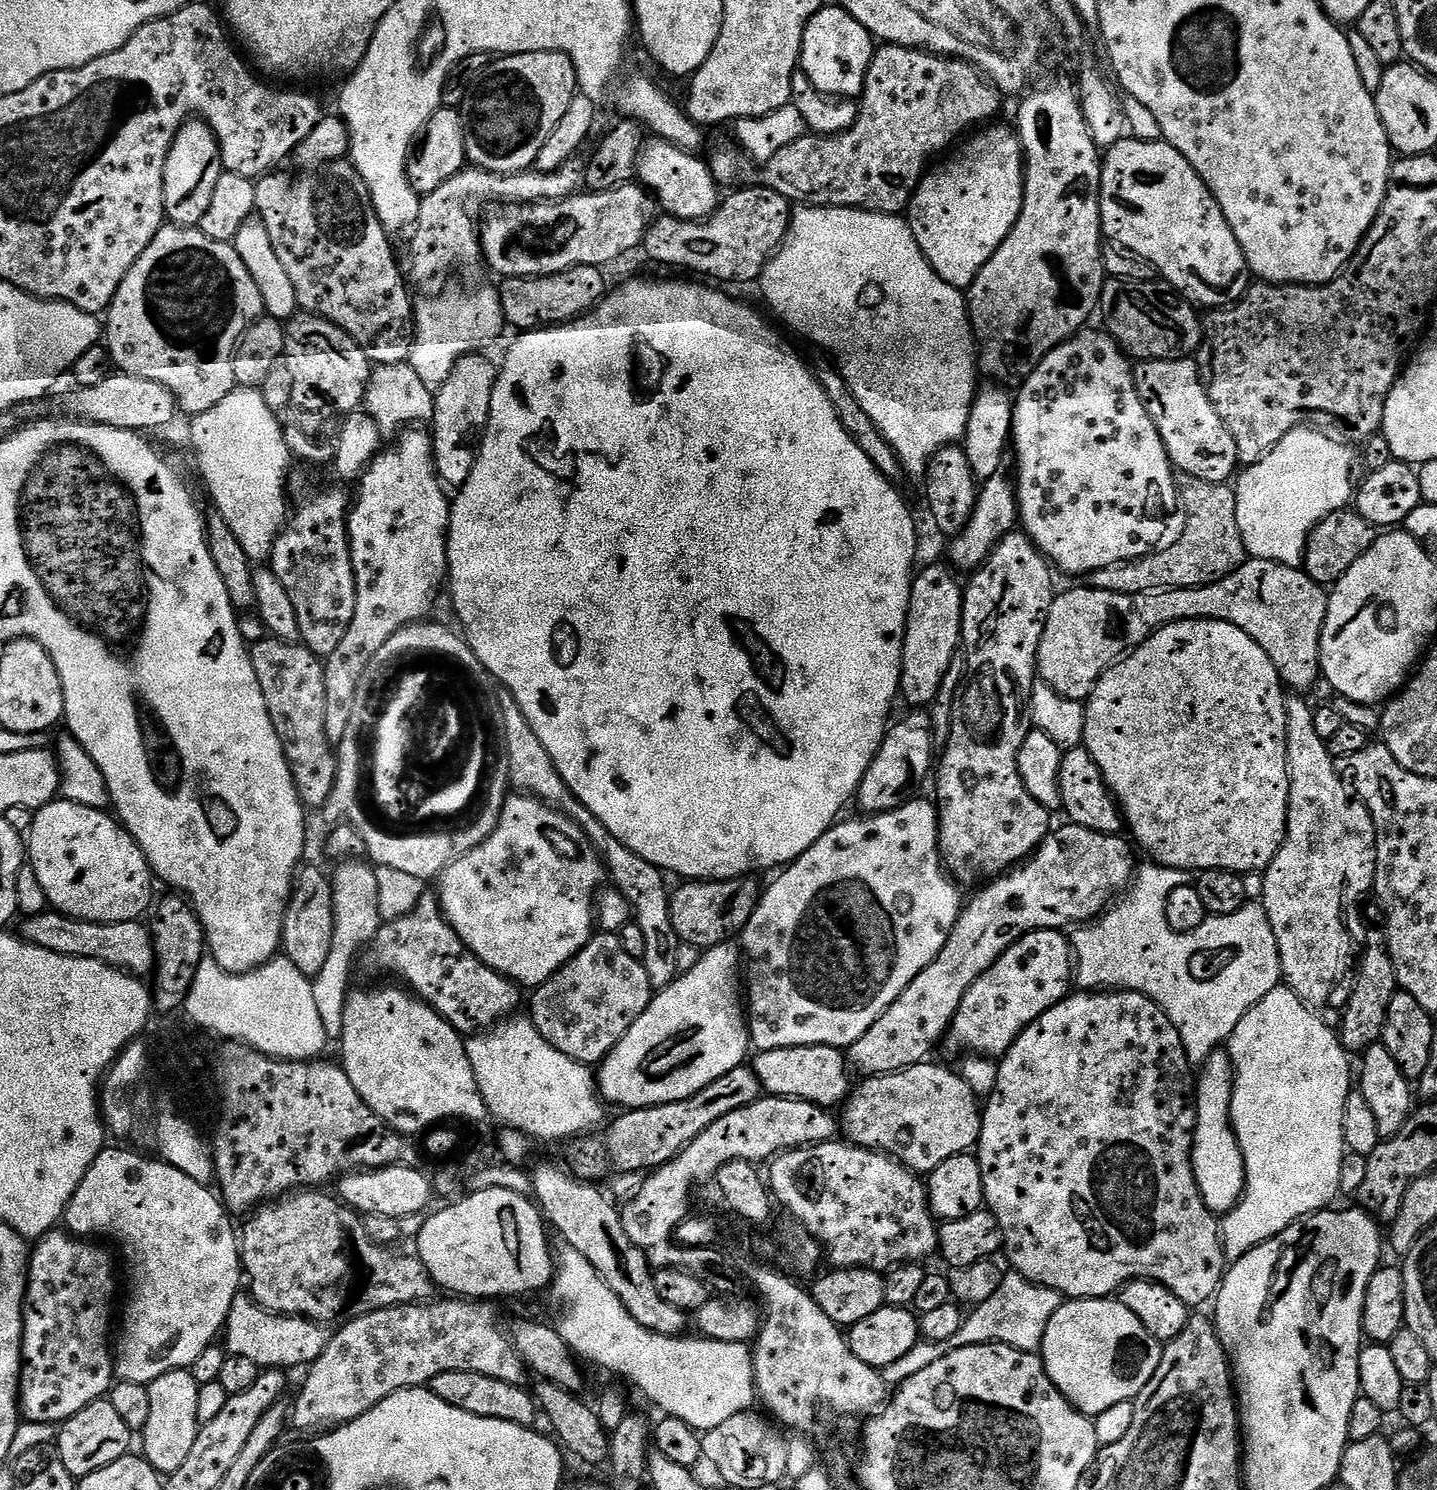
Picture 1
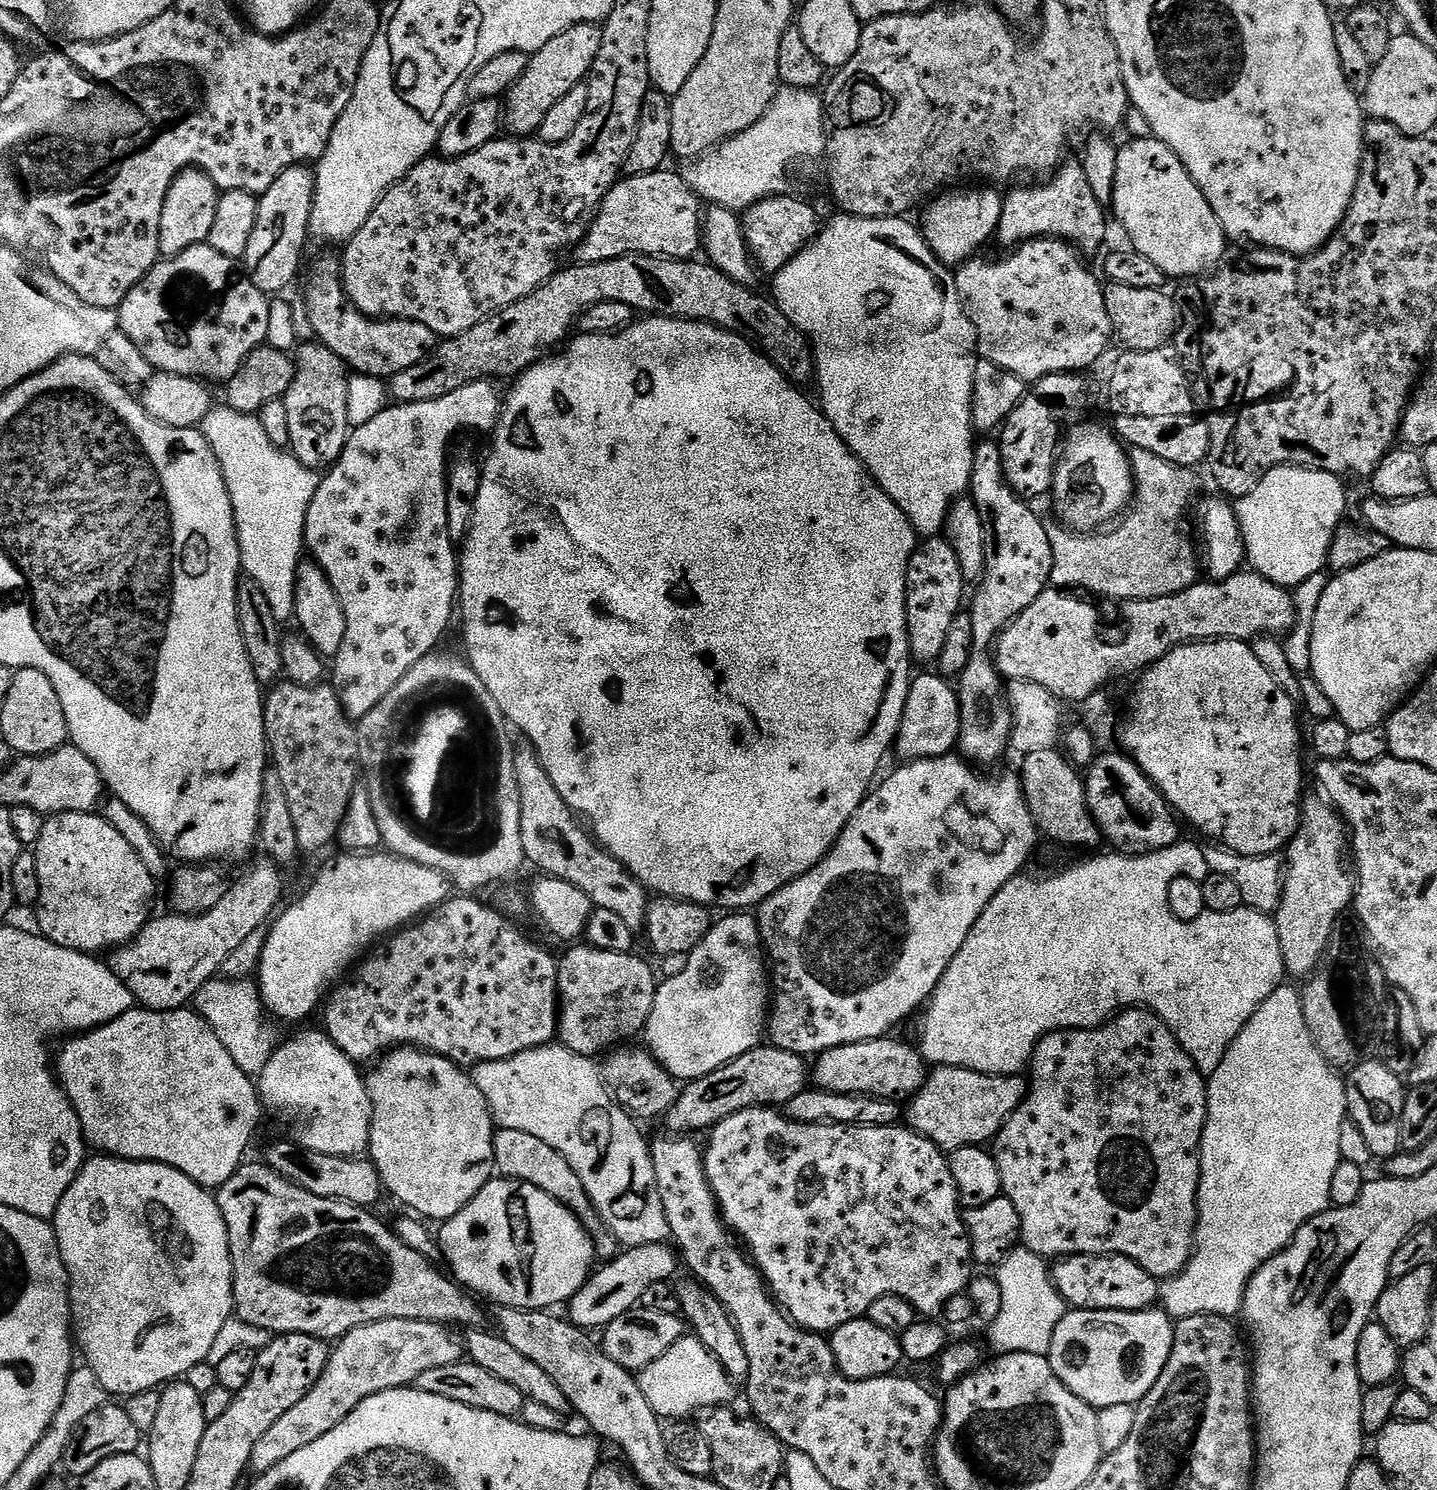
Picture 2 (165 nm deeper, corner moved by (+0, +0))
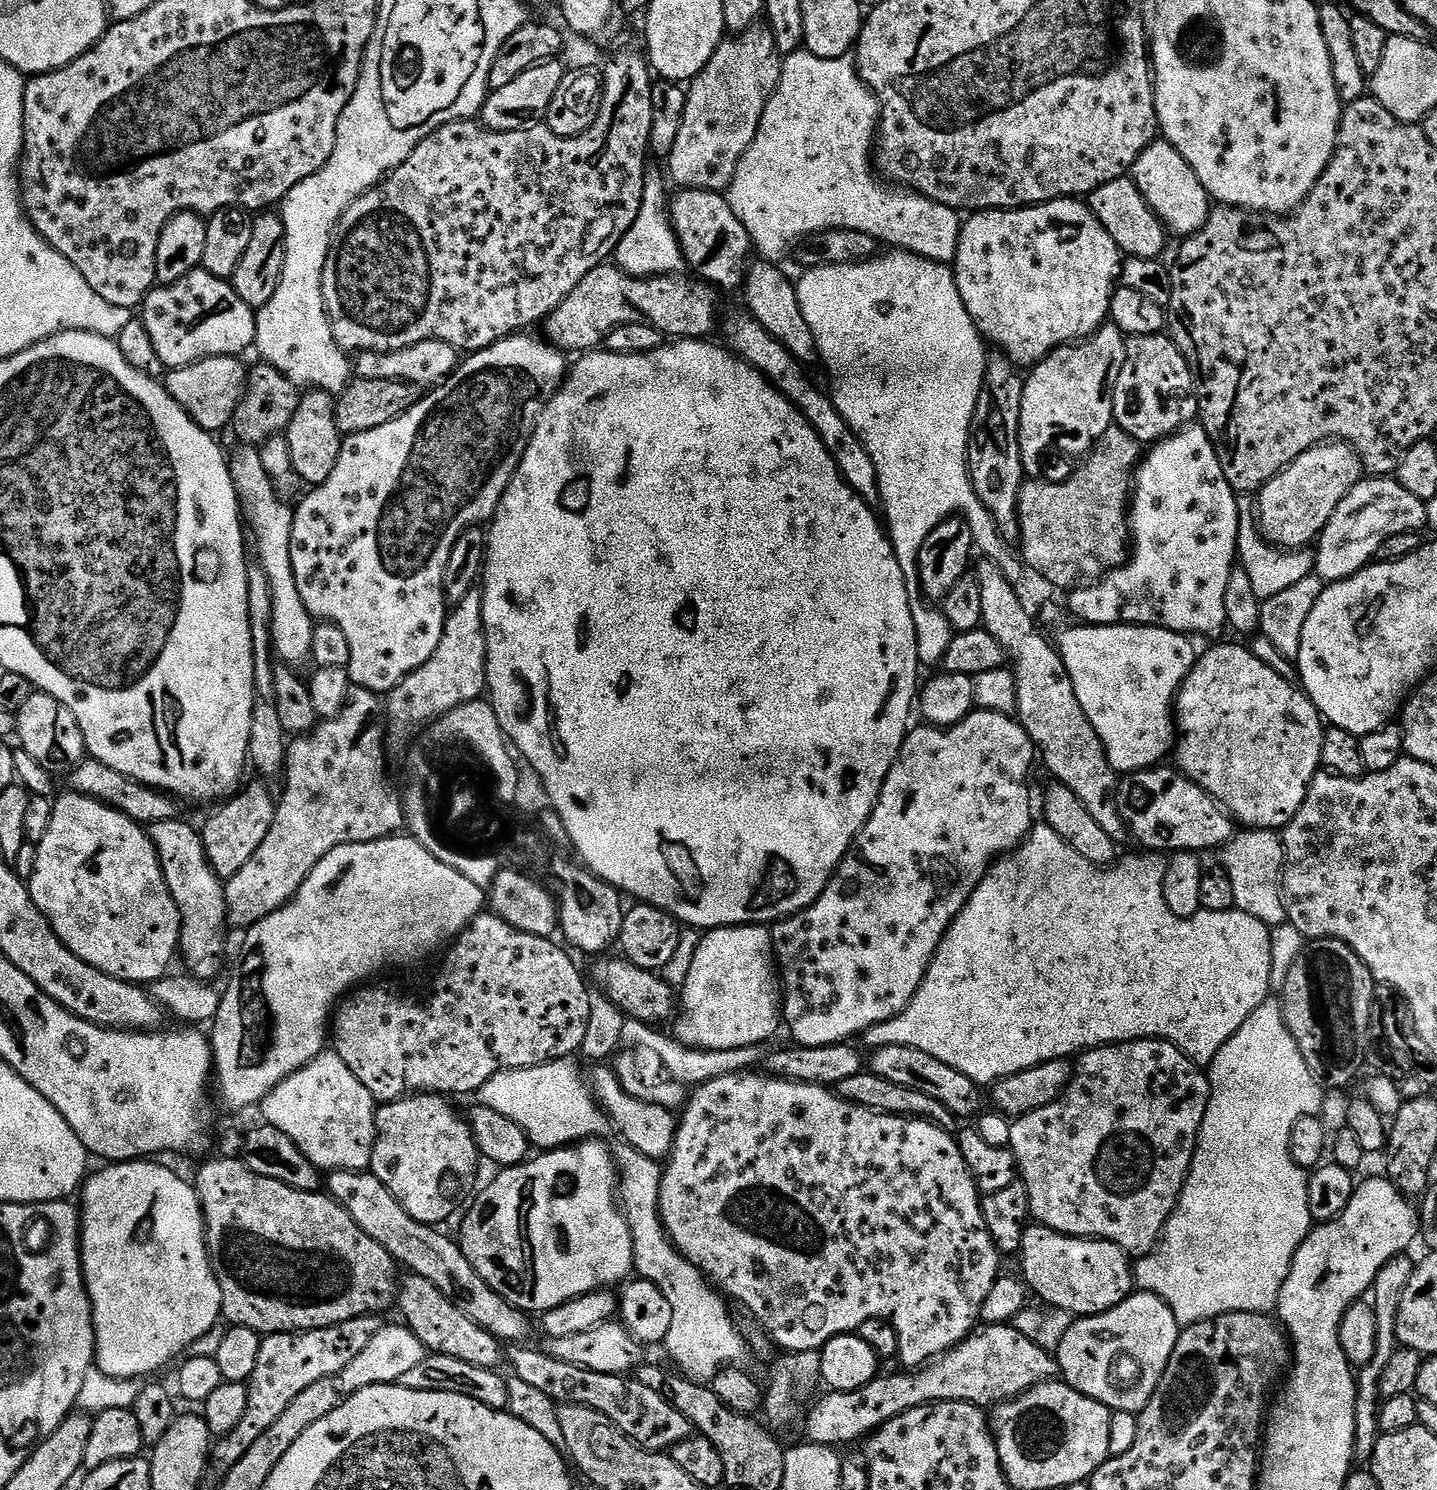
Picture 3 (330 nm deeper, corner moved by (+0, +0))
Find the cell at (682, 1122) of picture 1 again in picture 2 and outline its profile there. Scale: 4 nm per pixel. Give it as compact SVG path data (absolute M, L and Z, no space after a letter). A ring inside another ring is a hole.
M757 1046L734 1058L726 1066L683 1085L676 1104L666 1113L667 1131L672 1134L707 1133L722 1118L738 1110L757 1106L787 1106L810 1087L810 1064L805 1057L775 1046Z

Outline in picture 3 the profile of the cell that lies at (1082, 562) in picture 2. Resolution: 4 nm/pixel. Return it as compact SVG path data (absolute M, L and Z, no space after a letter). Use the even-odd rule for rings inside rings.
M1115 426L1106 430L1098 443L1092 445L1084 465L1069 480L1043 484L1043 479L1032 478L1020 485L1018 522L1019 547L1024 547L1022 559L1044 580L1056 588L1072 590L1081 582L1092 582L1113 568L1122 568L1130 559L1130 481L1142 459L1142 445L1126 430Z

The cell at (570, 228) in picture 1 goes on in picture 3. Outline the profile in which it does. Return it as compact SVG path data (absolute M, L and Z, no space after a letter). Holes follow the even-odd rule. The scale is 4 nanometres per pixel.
M693 188L677 191L670 200L670 215L687 267L717 289L739 289L748 274L748 255L753 255L754 245L746 234L746 226L742 226L734 210L730 210L727 195Z

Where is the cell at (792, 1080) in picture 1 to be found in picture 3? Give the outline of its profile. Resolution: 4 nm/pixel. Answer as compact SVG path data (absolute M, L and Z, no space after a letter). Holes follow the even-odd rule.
M890 1046L875 1049L870 1056L870 1071L878 1078L886 1078L886 1082L895 1082L898 1086L910 1086L910 1090L919 1090L929 1098L935 1098L946 1106L957 1118L972 1116L980 1108L981 1085L976 1084L966 1074L958 1074L946 1062L938 1062L930 1054L922 1054L922 1050L914 1050L910 1046Z

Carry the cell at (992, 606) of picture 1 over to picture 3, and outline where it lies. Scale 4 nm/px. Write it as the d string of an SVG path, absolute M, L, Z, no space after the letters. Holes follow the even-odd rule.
M996 354L989 359L968 439L968 473L972 476L972 485L978 498L982 498L982 506L994 514L994 522L998 522L1002 538L1009 542L1019 541L1020 538L1018 498L1020 485L1026 480L1018 446L1024 381L1021 369L1007 356Z

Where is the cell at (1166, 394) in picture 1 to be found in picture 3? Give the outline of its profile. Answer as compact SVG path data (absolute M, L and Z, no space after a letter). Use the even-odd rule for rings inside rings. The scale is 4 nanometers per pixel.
M1171 335L1127 337L1126 362L1112 395L1115 427L1126 430L1141 445L1151 446L1189 427L1199 414L1192 368Z

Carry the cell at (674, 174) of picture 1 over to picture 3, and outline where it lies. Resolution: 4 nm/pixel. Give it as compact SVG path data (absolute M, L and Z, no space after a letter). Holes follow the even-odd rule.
M757 259L749 267L742 285L744 300L749 308L747 311L775 340L782 342L784 349L794 354L794 358L801 364L815 365L820 359L820 351L814 342L814 334L810 334L810 326L802 315L802 306L798 306L798 294L793 277L788 277L780 267L779 263L762 259Z

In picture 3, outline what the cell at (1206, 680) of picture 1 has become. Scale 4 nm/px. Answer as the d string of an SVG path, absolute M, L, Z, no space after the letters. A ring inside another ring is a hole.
M1216 644L1205 656L1203 653L1190 670L1188 677L1184 679L1180 694L1176 697L1174 719L1178 729L1178 743L1174 749L1174 760L1177 760L1175 763L1178 765L1179 771L1183 772L1189 780L1193 780L1201 790L1212 795L1237 825L1248 830L1254 828L1283 830L1298 814L1302 802L1306 802L1306 794L1312 780L1316 777L1316 773L1321 771L1320 755L1322 754L1326 724L1319 710L1313 706L1307 692L1301 690L1296 684L1286 682L1286 678L1282 678L1282 674L1274 674L1274 670L1270 670L1270 666L1266 666L1266 662L1258 662L1251 647L1244 645L1243 648L1240 644Z

